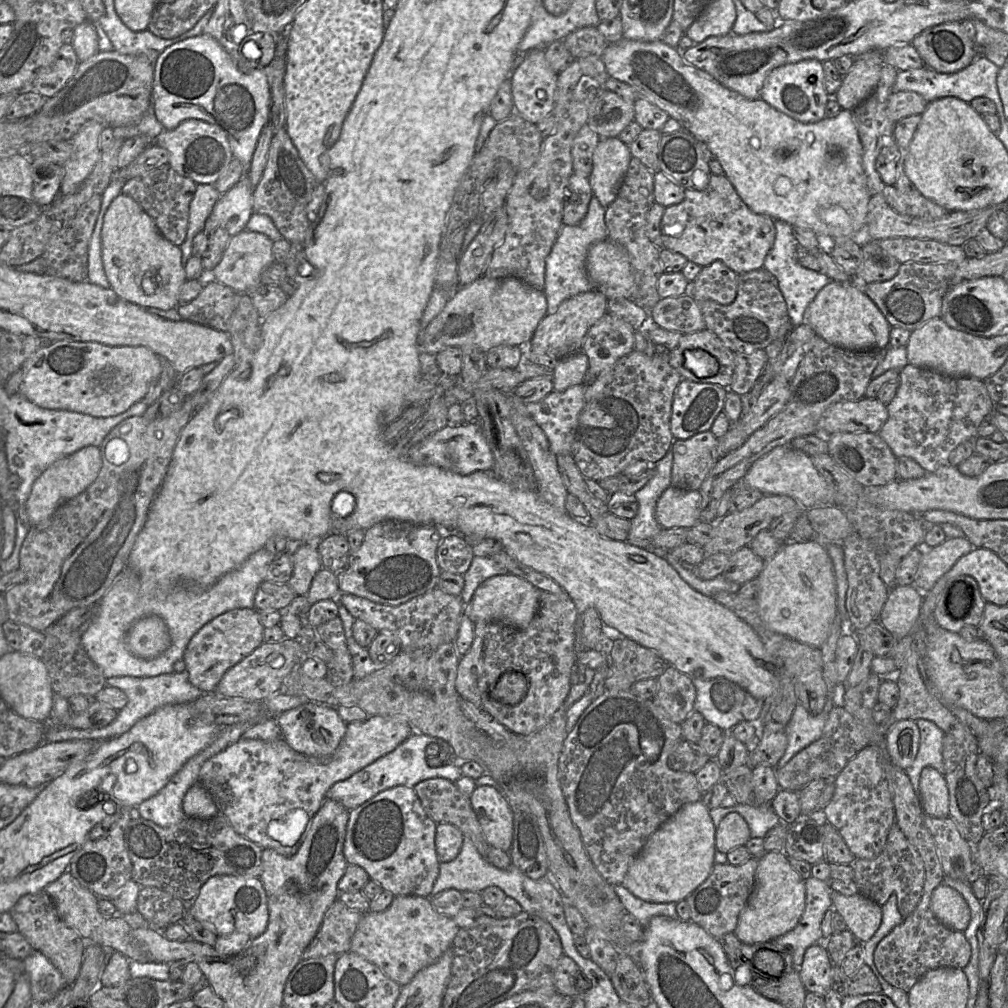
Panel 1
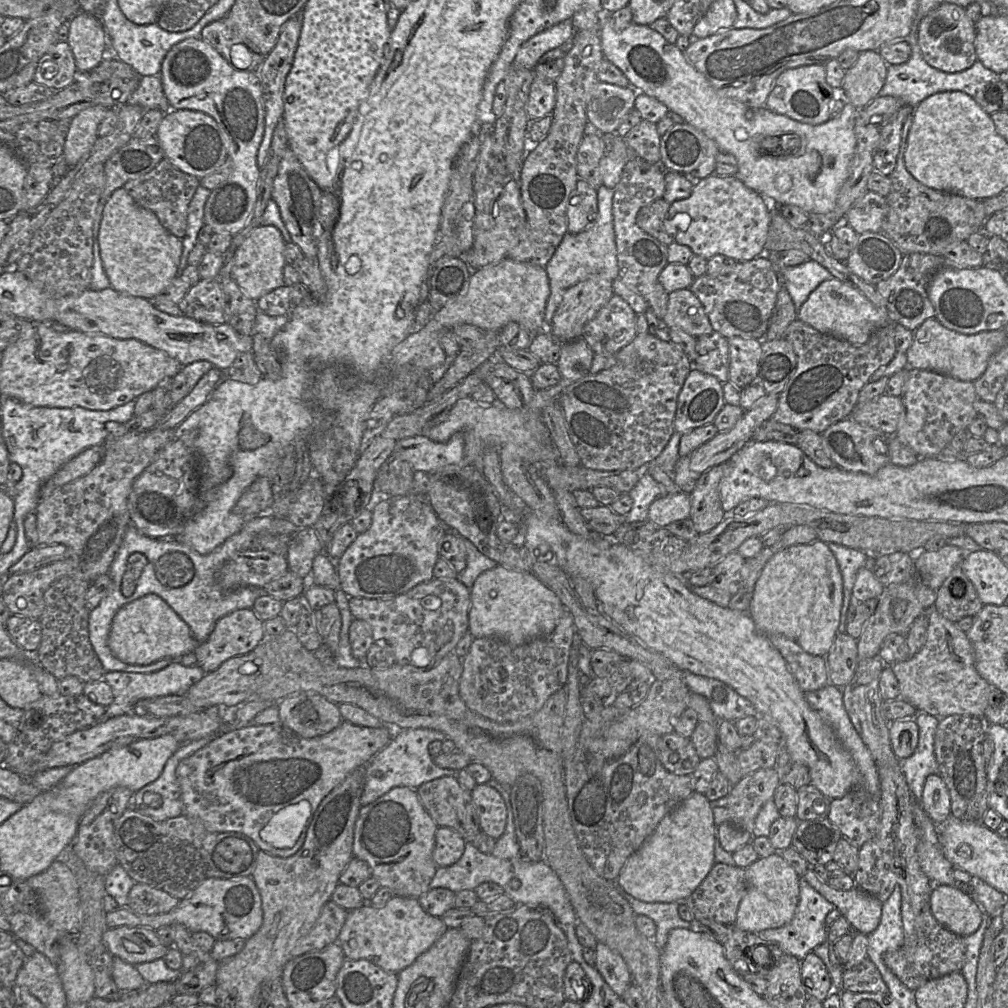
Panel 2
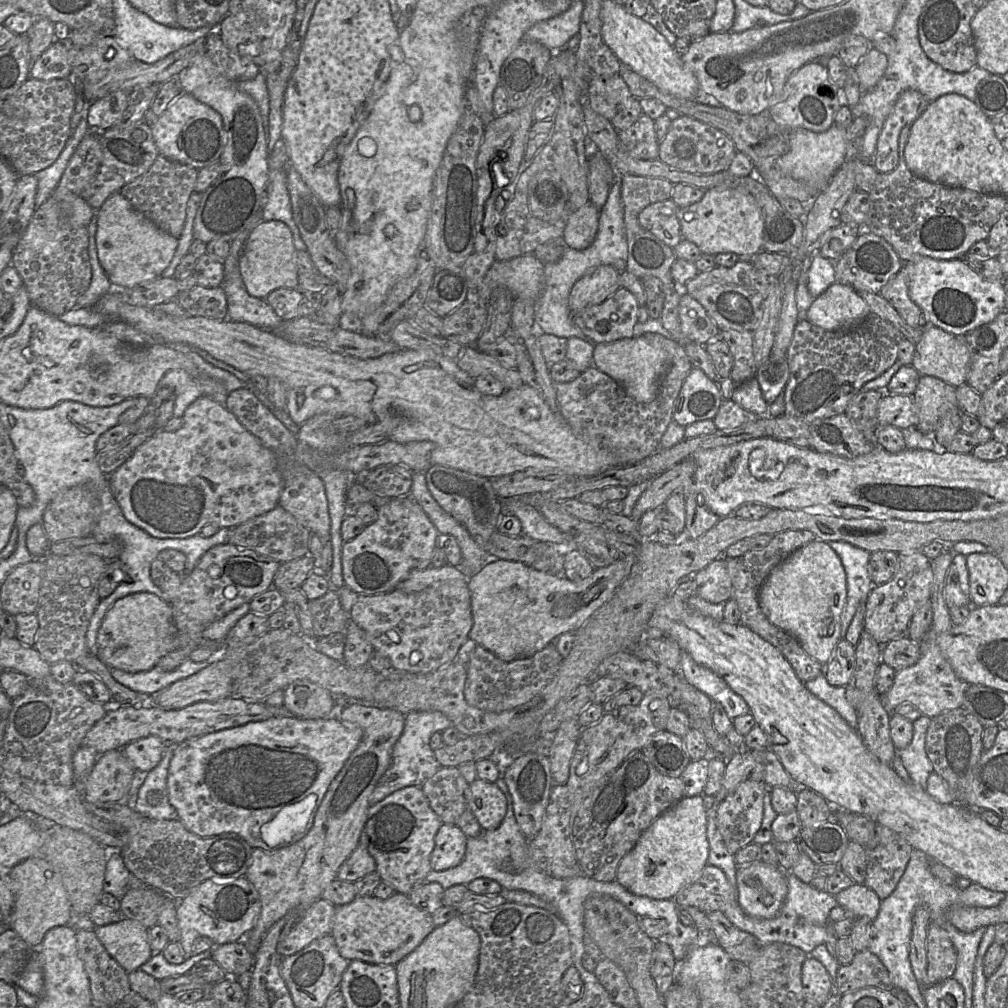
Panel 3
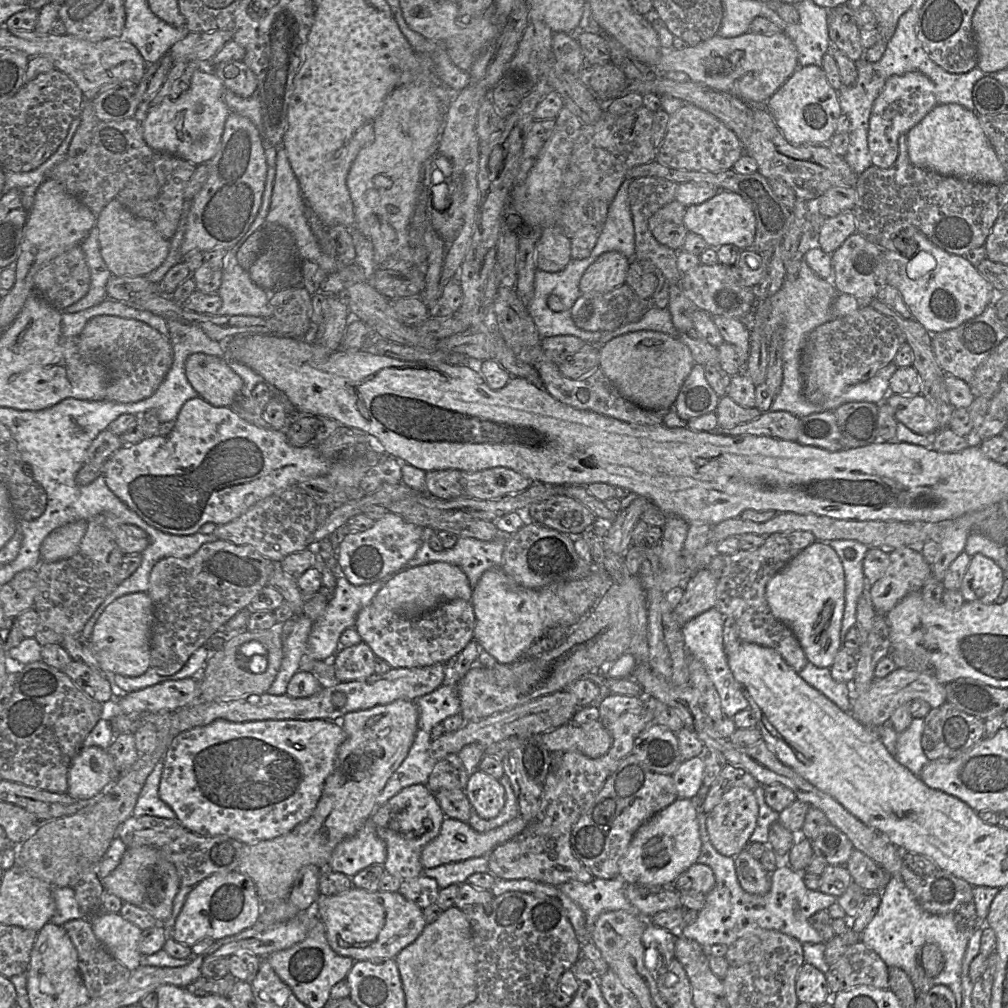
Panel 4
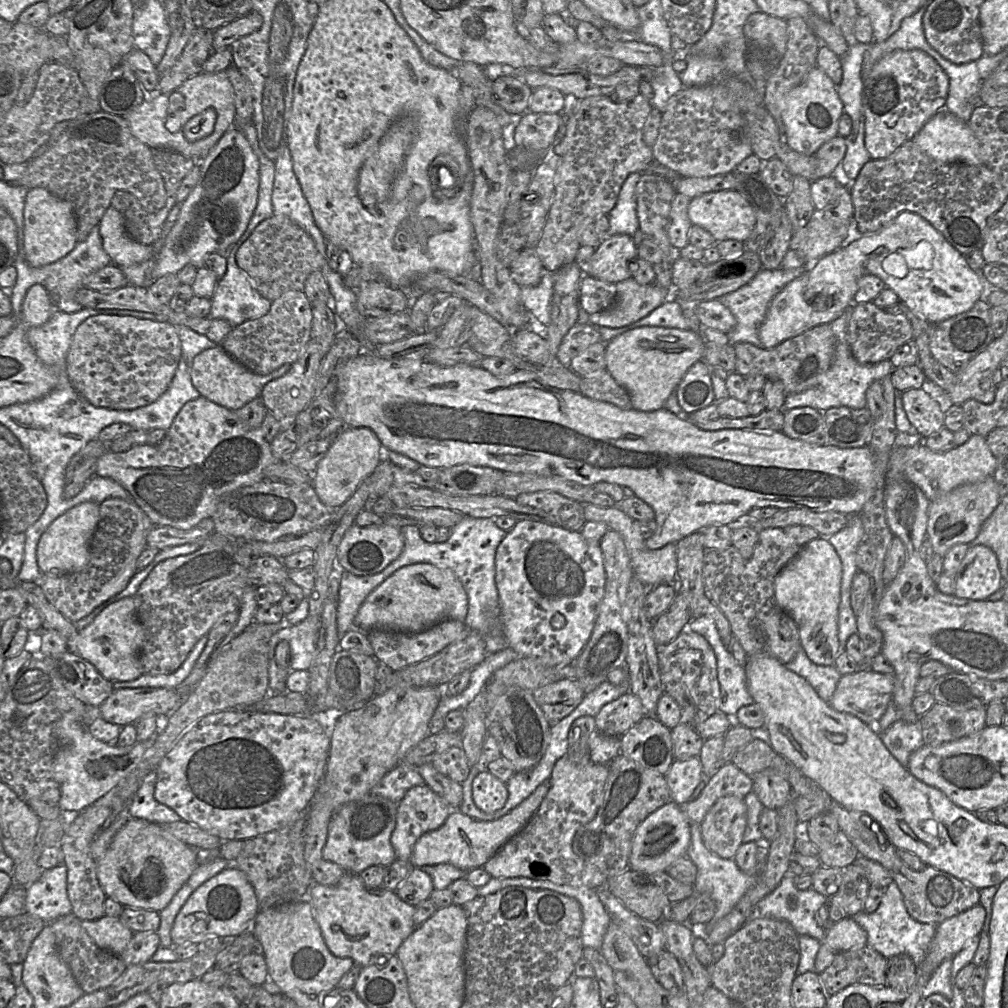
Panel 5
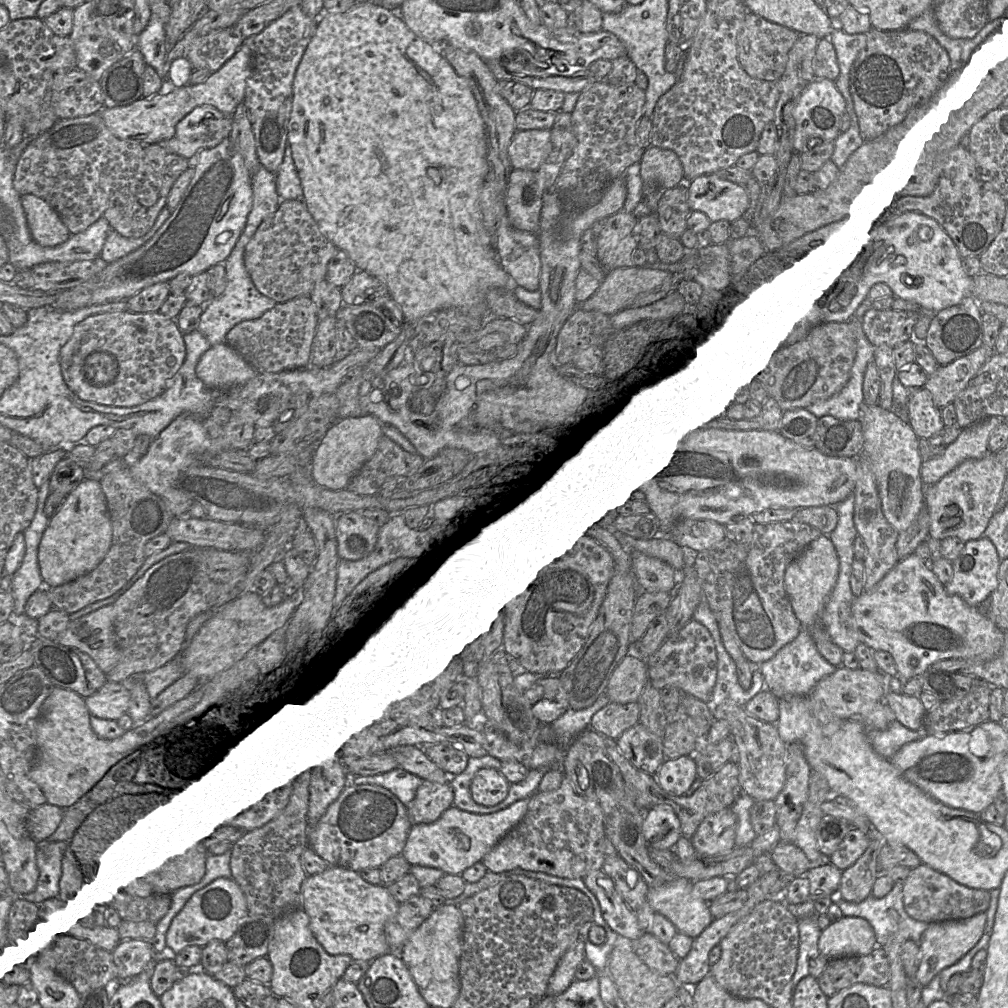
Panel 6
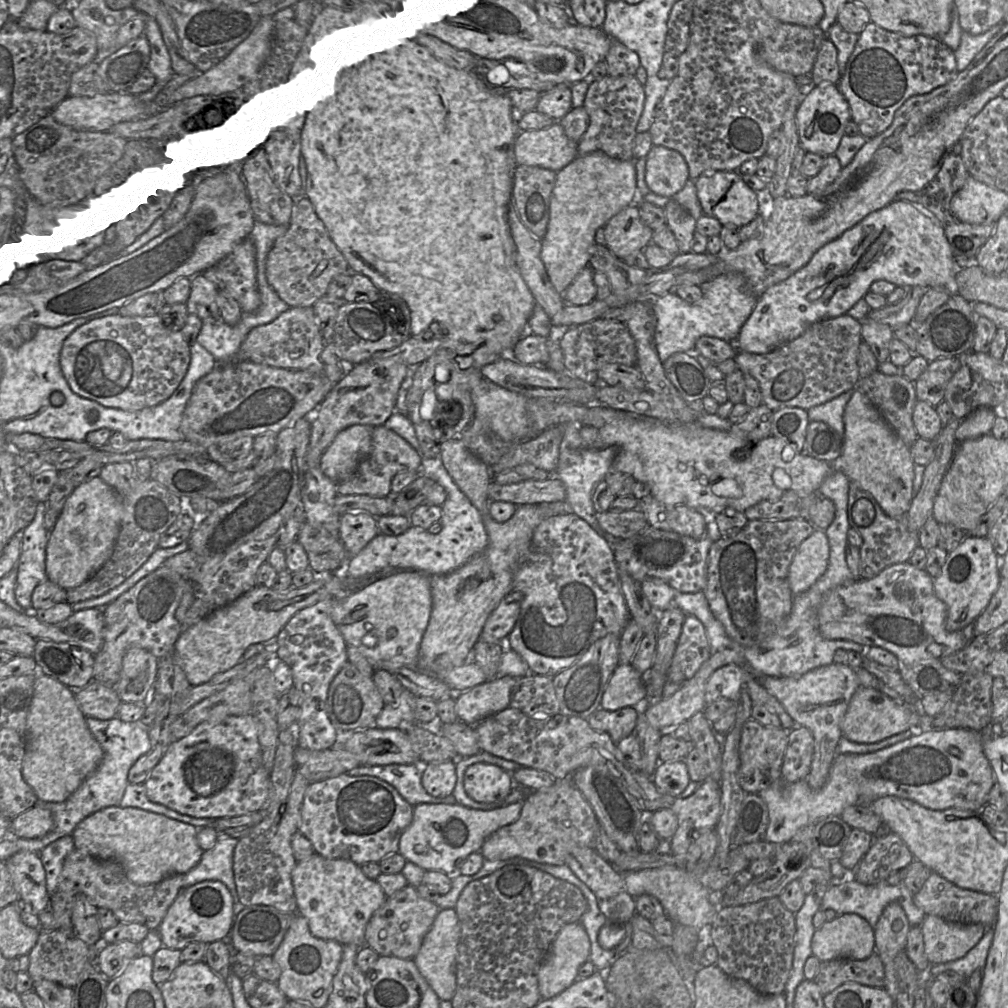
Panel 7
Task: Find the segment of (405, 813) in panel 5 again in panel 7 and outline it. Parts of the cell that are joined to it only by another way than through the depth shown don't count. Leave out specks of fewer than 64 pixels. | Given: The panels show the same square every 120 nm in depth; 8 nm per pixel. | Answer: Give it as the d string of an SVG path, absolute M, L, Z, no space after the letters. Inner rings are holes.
M454 760L422 764L422 785L433 797L445 798L452 795L456 785Z

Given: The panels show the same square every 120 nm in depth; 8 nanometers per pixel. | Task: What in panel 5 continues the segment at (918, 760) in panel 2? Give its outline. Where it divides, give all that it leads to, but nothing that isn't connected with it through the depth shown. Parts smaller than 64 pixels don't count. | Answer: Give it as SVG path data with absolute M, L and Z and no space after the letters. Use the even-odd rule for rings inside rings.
M898 719L880 732L880 736L889 752L906 768L910 755L924 745L919 720L909 722Z

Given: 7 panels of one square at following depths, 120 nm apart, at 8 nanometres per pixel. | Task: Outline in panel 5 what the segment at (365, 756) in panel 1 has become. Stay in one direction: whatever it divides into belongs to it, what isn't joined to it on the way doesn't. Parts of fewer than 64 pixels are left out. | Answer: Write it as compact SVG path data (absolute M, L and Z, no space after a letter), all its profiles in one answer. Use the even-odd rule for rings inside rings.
M229 709L209 714L191 725L158 764L154 797L159 803L174 810L181 820L191 823L209 834L218 836L222 841L247 840L283 828L305 814L318 786L323 781L330 742L330 736L318 720L310 716L263 713L251 709Z

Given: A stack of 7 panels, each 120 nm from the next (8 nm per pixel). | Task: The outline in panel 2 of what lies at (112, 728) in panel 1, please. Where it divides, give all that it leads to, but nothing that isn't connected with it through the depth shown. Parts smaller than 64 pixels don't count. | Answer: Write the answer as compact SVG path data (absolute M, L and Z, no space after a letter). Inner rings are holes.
M174 661L165 668L153 673L106 672L103 680L111 687L114 701L106 707L105 714L96 724L112 717L134 714L135 704L142 699L152 699L167 695L184 696L189 688L197 683L204 674L205 672L199 666L185 667L179 661Z

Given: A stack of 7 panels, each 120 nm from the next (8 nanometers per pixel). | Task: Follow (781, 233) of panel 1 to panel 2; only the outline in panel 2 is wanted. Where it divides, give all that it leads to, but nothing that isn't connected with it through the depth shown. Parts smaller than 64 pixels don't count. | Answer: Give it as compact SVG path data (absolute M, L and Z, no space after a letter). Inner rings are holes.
M813 260L795 267L775 268L781 284L787 289L796 312L822 282L834 278L831 273Z

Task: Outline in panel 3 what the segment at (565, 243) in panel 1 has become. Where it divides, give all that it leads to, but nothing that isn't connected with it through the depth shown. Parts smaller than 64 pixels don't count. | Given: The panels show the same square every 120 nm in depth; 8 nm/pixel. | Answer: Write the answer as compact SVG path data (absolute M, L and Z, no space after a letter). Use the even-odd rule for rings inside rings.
M615 178L610 186L607 201L600 210L597 234L592 244L584 250L565 247L562 257L557 262L545 264L543 293L534 303L535 331L566 339L578 337L592 342L572 320L569 308L571 289L577 280L601 265L610 265L618 272L623 272L626 269L627 259L628 246L623 217L621 183L619 179Z

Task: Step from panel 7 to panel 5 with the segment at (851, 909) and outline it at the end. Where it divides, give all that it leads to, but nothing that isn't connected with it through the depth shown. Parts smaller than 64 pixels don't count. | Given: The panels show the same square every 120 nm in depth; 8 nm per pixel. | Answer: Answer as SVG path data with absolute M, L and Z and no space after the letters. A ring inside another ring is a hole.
M893 881L887 888L882 901L873 913L860 911L852 918L867 932L867 946L878 951L887 960L899 954L909 955L916 966L925 958L927 950L936 933L935 924L921 923L913 919L904 904L903 895Z

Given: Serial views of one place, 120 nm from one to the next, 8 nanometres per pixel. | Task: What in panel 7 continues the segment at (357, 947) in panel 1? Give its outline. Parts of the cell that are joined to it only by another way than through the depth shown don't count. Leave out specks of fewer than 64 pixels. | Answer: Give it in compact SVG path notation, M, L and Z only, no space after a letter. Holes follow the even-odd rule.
M314 853L304 861L298 861L291 873L297 904L297 913L308 923L311 934L323 940L335 940L342 945L365 945L365 928L373 913L382 906L386 895L376 880L364 875L361 866L345 859L325 858Z

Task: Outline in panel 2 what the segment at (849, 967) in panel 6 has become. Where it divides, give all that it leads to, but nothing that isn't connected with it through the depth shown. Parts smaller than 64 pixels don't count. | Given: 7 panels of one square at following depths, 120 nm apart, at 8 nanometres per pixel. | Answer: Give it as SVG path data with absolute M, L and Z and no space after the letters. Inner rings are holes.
M868 957L852 969L844 969L842 975L842 989L853 993L889 992L876 965Z

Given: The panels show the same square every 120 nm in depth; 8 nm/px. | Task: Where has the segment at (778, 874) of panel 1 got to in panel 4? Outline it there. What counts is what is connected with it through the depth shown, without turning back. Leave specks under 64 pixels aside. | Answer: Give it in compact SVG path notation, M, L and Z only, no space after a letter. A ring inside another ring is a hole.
M746 849L734 859L738 881L746 892L764 895L770 890L771 876L760 860L755 859Z

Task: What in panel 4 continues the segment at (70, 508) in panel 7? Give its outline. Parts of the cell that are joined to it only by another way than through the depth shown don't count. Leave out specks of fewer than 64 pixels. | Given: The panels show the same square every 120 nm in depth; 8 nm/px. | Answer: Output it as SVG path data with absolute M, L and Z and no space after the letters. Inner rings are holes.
M80 520L52 531L41 544L41 560L57 562L73 557L79 550L80 542L87 527L88 522Z

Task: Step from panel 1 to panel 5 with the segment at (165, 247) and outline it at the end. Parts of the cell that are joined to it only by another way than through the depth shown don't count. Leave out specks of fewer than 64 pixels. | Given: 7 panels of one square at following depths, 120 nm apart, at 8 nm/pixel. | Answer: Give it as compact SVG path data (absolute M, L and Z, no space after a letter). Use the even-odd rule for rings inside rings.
M110 206L99 222L100 235L102 237L103 248L111 258L111 264L116 266L129 266L152 259L155 256L152 245L141 244L132 239L125 227L123 215L114 207Z

